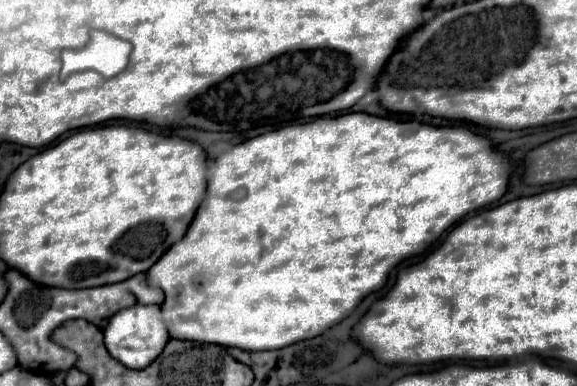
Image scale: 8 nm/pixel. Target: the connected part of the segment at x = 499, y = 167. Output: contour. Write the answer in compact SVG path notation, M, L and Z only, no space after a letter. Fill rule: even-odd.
M349 113L349 115L339 115L335 119L329 117L317 117L311 123L303 123L303 125L289 125L271 133L263 133L255 139L249 139L245 143L233 145L227 151L223 151L211 165L209 165L209 191L205 193L205 203L201 203L201 207L197 209L197 219L193 219L193 225L189 225L189 231L185 233L185 239L177 241L161 259L159 263L155 263L147 275L149 275L149 283L153 283L153 287L161 287L161 291L165 291L165 301L161 303L161 309L165 311L165 319L169 319L169 335L171 339L189 339L189 341L199 341L199 343L215 343L215 345L223 345L223 347L237 347L243 351L273 351L273 349L283 349L287 345L293 345L297 341L305 341L311 337L317 337L321 333L325 333L327 329L331 329L333 325L337 325L339 321L343 321L363 299L365 295L379 291L385 283L387 283L387 273L391 269L395 269L403 259L413 257L423 253L431 243L435 243L443 231L447 231L455 221L459 221L461 217L465 217L467 213L485 207L493 201L497 201L505 191L507 191L507 181L509 181L509 159L495 151L491 147L491 141L487 137L475 135L465 127L433 127L433 125L425 125L425 123L415 123L415 121L395 121L395 119L387 119L387 117L375 117L375 115L367 115L367 113Z

